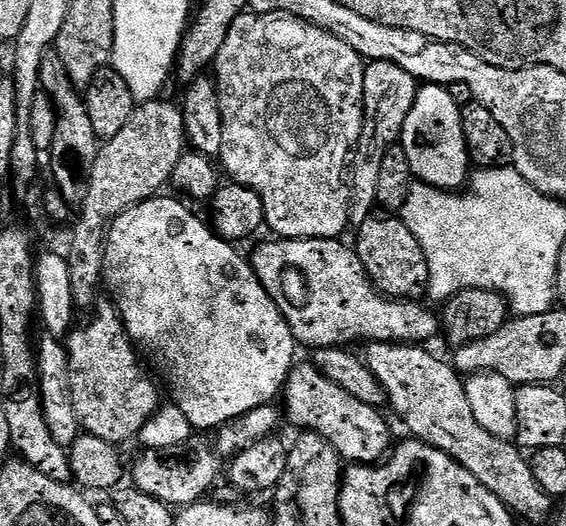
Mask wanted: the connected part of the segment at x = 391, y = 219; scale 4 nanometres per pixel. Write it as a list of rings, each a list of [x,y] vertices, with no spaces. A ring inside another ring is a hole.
[[[383,216],[364,227],[369,227],[369,229],[362,230],[360,239],[354,243],[355,251],[364,264],[364,270],[368,272],[368,276],[377,286],[383,287],[389,294],[395,295],[397,298],[423,298],[428,288],[430,267],[422,249],[422,243],[418,243],[414,231],[410,231],[403,216]]]

